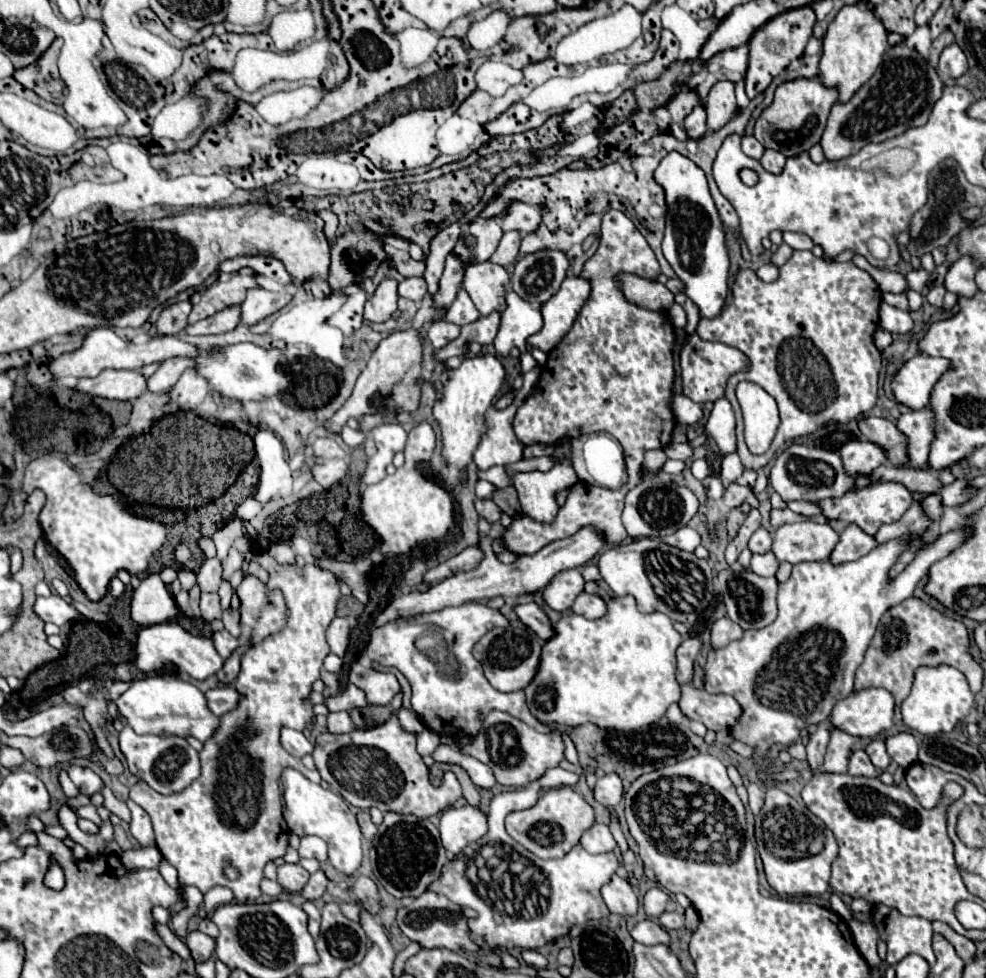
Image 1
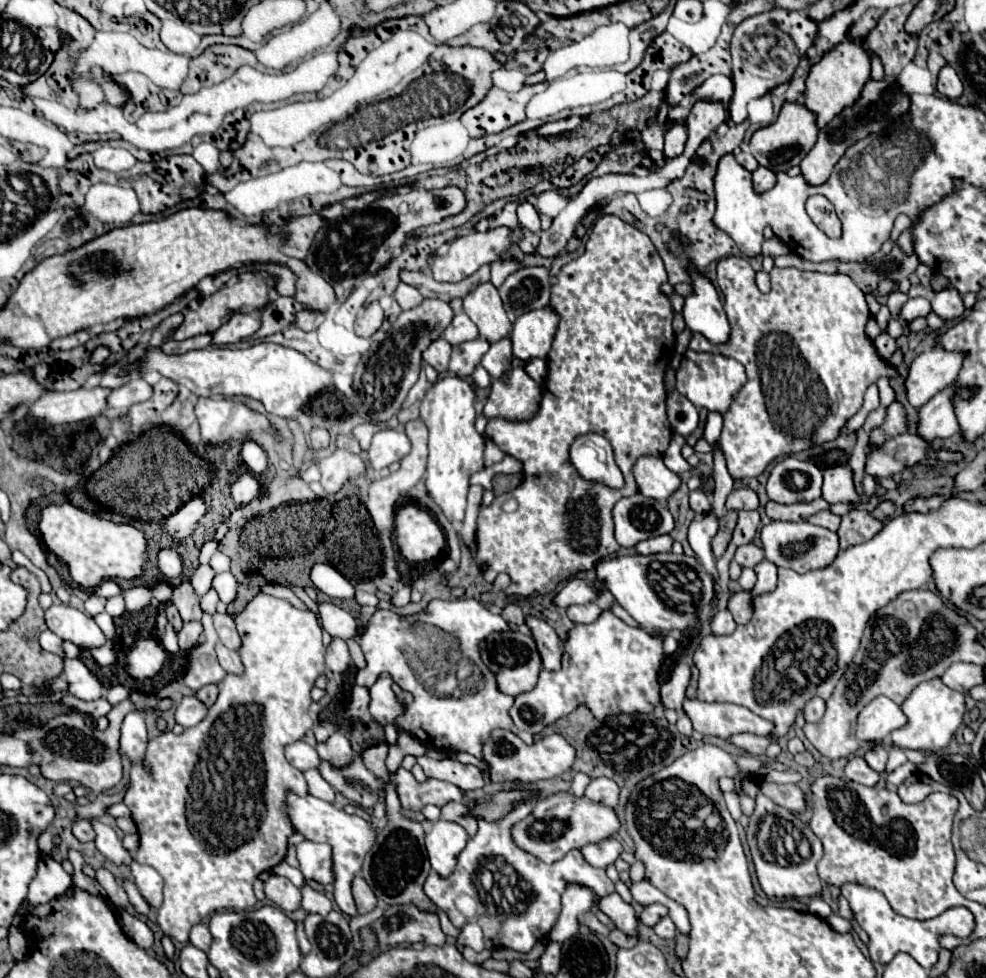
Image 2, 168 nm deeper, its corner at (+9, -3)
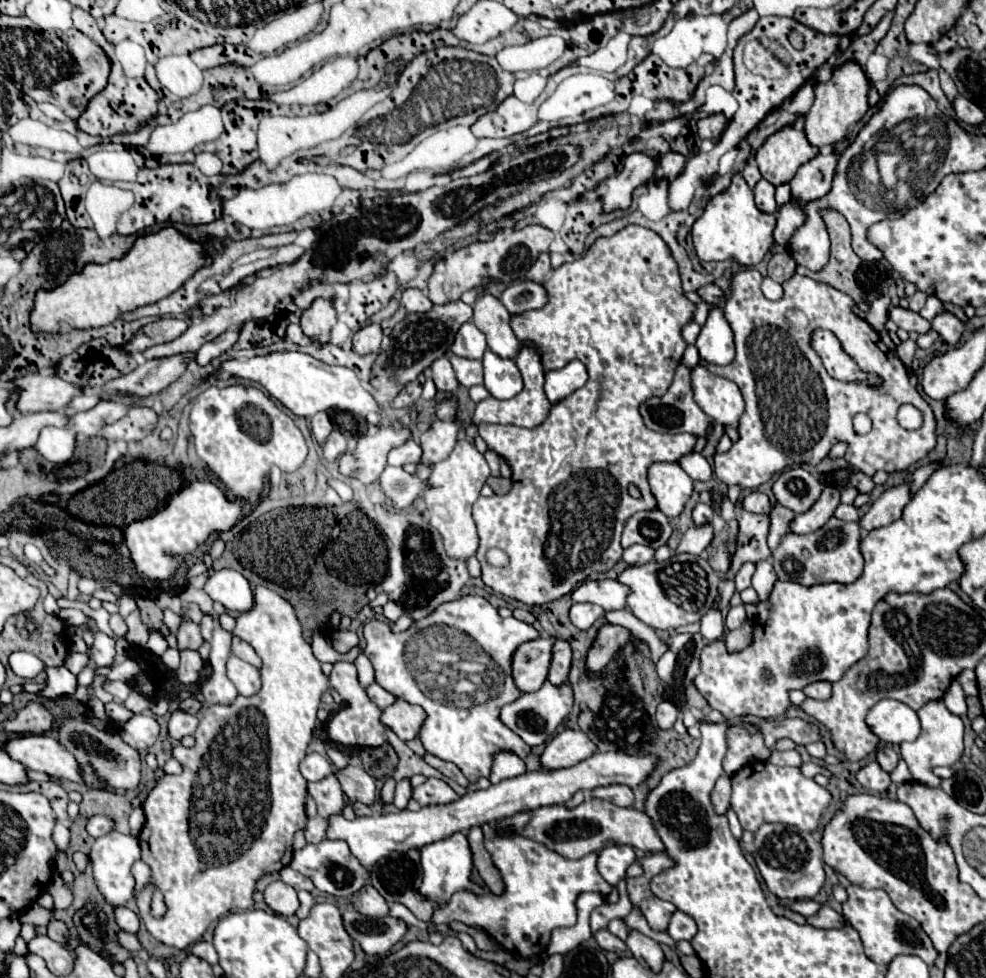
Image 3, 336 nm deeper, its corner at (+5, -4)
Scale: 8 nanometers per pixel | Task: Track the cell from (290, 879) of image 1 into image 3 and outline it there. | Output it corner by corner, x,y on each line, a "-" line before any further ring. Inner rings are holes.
280,880
268,884
268,888
264,892
264,900
280,916
292,916
300,906
296,890
292,886
280,882

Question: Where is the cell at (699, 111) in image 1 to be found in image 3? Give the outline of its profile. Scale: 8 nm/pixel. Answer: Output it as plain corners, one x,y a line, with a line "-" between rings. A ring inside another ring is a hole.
670,150
668,154
660,156
660,166
664,168
668,180
676,178
684,170
684,164
686,164
686,158
680,152
676,152
676,150

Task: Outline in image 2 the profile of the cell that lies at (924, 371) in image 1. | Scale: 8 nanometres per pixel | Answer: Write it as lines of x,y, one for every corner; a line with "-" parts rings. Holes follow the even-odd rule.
940,347
920,353
912,361
906,379
910,405
922,407
938,391
952,385
962,369
964,357
964,351
946,351

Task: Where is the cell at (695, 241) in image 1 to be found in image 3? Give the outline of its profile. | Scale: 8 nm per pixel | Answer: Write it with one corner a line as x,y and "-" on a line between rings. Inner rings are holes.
710,306
708,320
696,340
700,358
712,364
728,364
734,358
734,332
718,306

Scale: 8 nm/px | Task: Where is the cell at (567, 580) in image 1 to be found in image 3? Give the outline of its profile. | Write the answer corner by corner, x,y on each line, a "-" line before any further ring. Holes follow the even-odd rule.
594,580
584,582
572,592
574,602
590,602
598,604
604,610
618,610
626,608
628,588
616,580

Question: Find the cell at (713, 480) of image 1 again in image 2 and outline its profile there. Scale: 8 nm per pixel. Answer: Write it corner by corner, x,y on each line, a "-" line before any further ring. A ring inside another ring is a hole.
692,491
690,493
690,509
696,515
706,515
710,511
710,497
704,491

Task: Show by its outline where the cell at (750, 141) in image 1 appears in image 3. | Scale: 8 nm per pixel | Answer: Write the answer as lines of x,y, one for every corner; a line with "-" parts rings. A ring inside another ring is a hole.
752,156
748,158
748,162
746,162
744,170
742,170
742,176
744,176
744,180
748,182
750,188
754,188
754,184
762,178
762,176
760,176
760,170
758,170
758,166
756,166
756,162
754,162

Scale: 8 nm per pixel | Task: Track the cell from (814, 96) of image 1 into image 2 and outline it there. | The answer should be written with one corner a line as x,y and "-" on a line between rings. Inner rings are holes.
786,103
776,119
776,123
758,129
752,139
750,139
750,151
756,157
758,165
772,169
774,173
780,171
788,171
790,167
798,165
802,161
802,157
814,147
816,143
816,115
812,111
808,111
804,105
800,103

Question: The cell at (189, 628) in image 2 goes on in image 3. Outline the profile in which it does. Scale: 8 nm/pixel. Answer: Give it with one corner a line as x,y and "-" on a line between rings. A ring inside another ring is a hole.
180,650
180,668
176,670
178,680
182,684
196,684
200,678
200,670
202,670
202,658
198,654
198,650

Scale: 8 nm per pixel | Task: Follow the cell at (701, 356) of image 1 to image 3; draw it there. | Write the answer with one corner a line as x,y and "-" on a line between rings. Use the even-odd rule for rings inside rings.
704,366
692,368
692,388
696,404
716,422
724,426
736,426
744,412
744,398
740,388
722,376
708,372

